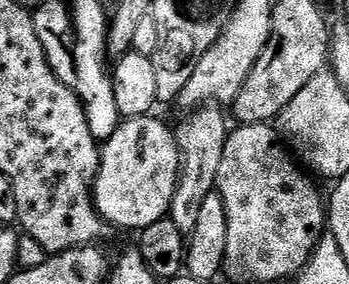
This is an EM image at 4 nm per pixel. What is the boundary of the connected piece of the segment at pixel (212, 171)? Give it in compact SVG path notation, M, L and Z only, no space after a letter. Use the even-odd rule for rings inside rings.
M203 106L191 111L182 125L177 125L178 153L182 155L182 171L178 174L176 194L172 198L169 219L176 222L179 232L189 234L196 226L200 210L208 194L216 190L220 158L224 158L224 146L228 135L226 116L221 107Z

